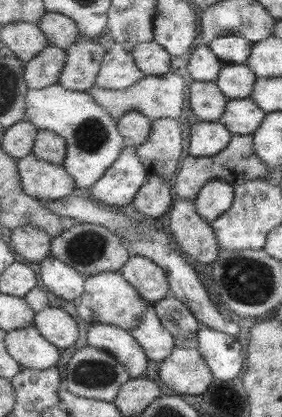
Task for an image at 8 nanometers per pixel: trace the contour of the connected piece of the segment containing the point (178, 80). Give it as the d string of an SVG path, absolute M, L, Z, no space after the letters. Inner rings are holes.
M166 74L162 76L147 76L126 90L108 90L100 86L92 87L88 92L101 104L115 119L127 114L131 110L137 110L148 116L153 121L159 118L178 118L182 116L184 108L184 92L186 92L186 80L178 74Z

